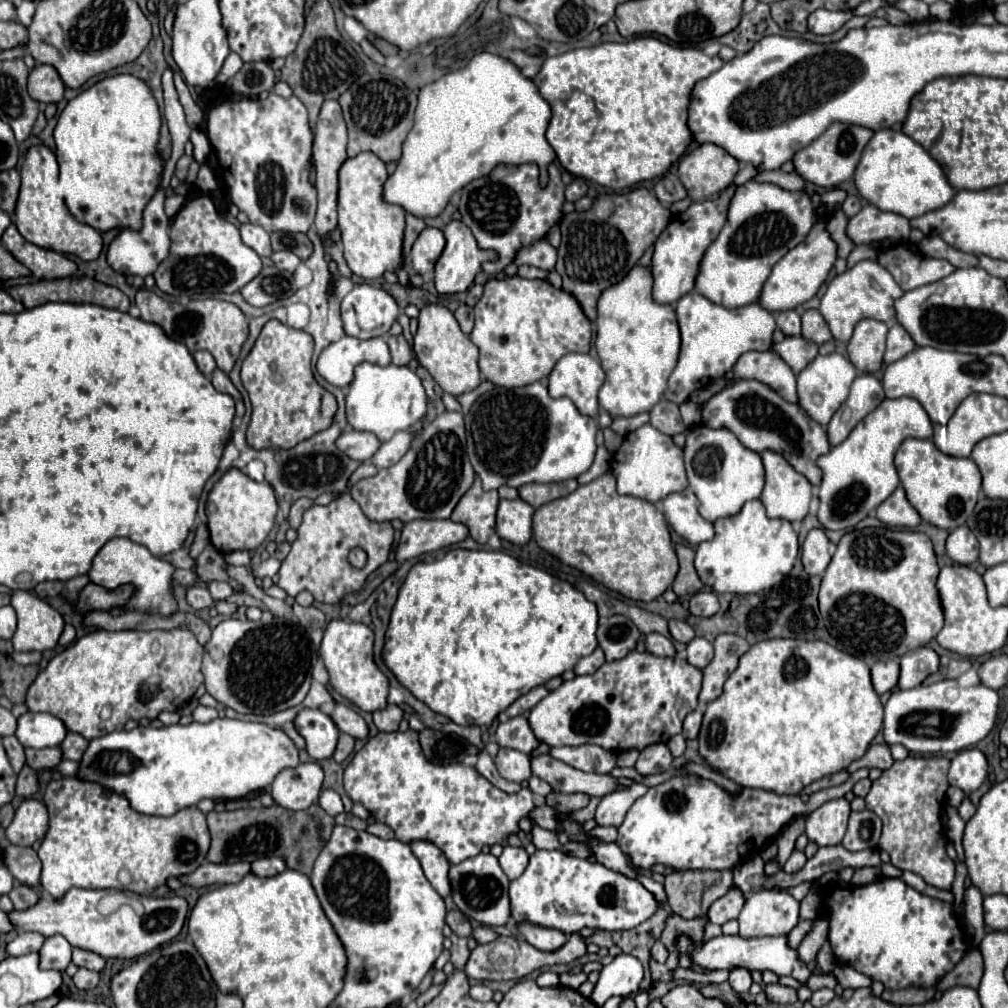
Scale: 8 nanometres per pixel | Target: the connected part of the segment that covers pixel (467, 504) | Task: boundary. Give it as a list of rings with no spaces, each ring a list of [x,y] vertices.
[[[475,474],[473,486],[463,494],[459,504],[455,506],[451,520],[465,524],[469,528],[469,536],[479,544],[485,544],[489,536],[495,532],[497,504],[499,504],[497,490],[485,492],[481,488],[479,476]]]

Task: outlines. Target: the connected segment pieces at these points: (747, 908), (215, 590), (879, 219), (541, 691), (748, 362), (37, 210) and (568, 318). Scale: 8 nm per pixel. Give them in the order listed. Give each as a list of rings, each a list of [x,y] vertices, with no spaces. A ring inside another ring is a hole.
[[[781,890],[755,892],[747,896],[737,920],[743,938],[789,934],[799,922],[799,902]]]
[[[209,582],[207,588],[209,588],[213,600],[227,600],[227,598],[233,594],[231,586],[225,584],[225,582]]]
[[[871,204],[863,206],[861,212],[849,218],[847,222],[847,236],[855,246],[871,244],[875,240],[885,240],[885,238],[907,242],[909,232],[911,226],[907,218],[891,212],[881,212]]]
[[[537,686],[537,688],[533,688],[533,690],[529,690],[527,694],[523,694],[521,698],[517,698],[517,702],[513,702],[507,710],[505,710],[505,714],[509,716],[509,718],[513,718],[513,716],[519,716],[519,714],[525,714],[525,712],[529,712],[541,698],[545,698],[547,696],[547,688],[545,686]]]
[[[751,350],[741,354],[733,368],[725,372],[725,380],[725,386],[733,386],[737,380],[757,380],[781,394],[781,398],[785,398],[787,402],[797,402],[797,384],[793,370],[789,370],[783,358],[773,350]]]
[[[47,146],[29,148],[21,166],[21,192],[13,214],[13,222],[19,234],[35,246],[49,248],[63,254],[75,254],[81,260],[95,260],[103,250],[101,232],[89,224],[75,220],[69,214],[65,200],[57,190],[57,174],[59,174],[57,158]]]
[[[519,276],[507,280],[491,278],[485,284],[481,300],[475,304],[475,328],[469,334],[471,342],[479,348],[479,370],[483,376],[503,388],[527,386],[549,376],[553,362],[569,352],[589,352],[591,322],[585,318],[579,302],[565,290],[553,288],[547,280],[525,280]]]

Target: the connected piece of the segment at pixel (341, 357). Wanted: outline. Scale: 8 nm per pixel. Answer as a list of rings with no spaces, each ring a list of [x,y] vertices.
[[[343,336],[339,342],[329,344],[319,360],[317,360],[317,372],[323,376],[329,384],[347,388],[353,380],[353,370],[361,362],[371,362],[379,366],[391,364],[389,346],[383,338],[369,338],[359,340],[351,336]]]

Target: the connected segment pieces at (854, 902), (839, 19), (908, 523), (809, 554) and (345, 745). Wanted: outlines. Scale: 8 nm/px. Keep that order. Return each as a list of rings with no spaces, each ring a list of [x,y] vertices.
[[[879,878],[877,882],[865,886],[835,886],[825,896],[825,908],[831,922],[829,942],[835,958],[873,980],[881,980],[887,990],[901,990],[907,986],[933,986],[937,978],[943,978],[965,956],[967,934],[959,926],[953,906],[913,890],[899,878]]]
[[[815,10],[809,16],[809,30],[813,34],[833,34],[837,32],[849,18],[853,16],[853,12],[831,12],[831,10]]]
[[[901,486],[877,508],[877,518],[887,526],[901,526],[901,528],[915,528],[921,522],[917,510],[909,506],[905,490],[901,490]]]
[[[815,528],[807,534],[803,546],[801,546],[801,562],[809,576],[823,574],[827,564],[831,560],[829,554],[829,540],[821,528]]]
[[[341,734],[333,758],[335,758],[337,762],[343,762],[343,760],[353,752],[353,744],[355,744],[355,740],[353,740],[349,734]]]

